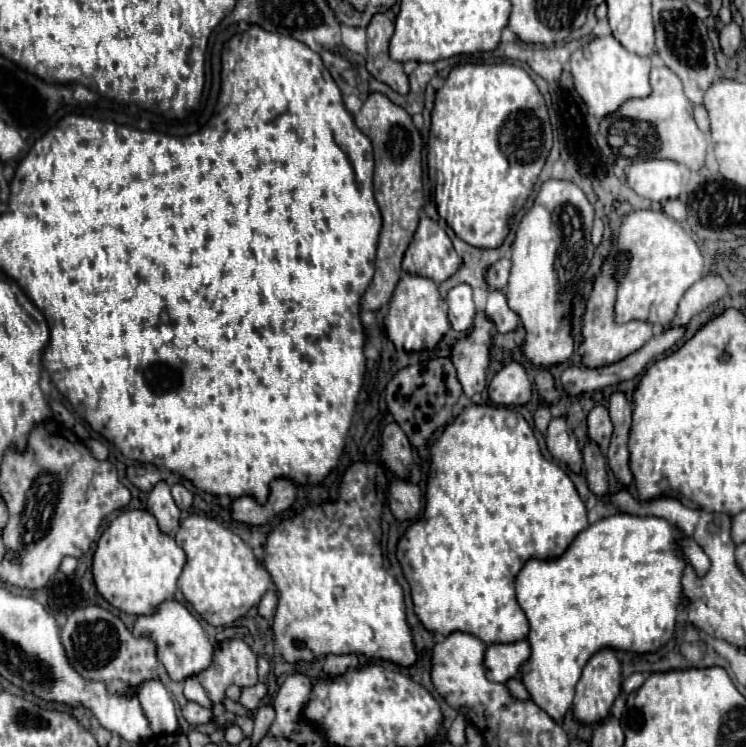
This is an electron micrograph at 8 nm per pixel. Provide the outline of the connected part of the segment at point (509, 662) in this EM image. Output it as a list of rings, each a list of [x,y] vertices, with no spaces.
[[[515,641],[515,643],[493,643],[485,649],[485,677],[495,683],[505,683],[507,679],[515,677],[521,663],[527,661],[531,655],[531,649],[527,641]]]

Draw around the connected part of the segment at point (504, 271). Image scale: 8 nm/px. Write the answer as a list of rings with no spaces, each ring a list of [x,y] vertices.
[[[499,259],[495,265],[491,265],[487,269],[485,279],[493,289],[505,289],[507,279],[509,279],[509,271],[511,271],[511,261],[509,259]]]

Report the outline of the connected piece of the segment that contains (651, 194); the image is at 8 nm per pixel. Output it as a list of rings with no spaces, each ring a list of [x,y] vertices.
[[[647,159],[635,163],[627,171],[627,185],[641,197],[651,201],[677,199],[681,193],[681,165],[669,159]]]

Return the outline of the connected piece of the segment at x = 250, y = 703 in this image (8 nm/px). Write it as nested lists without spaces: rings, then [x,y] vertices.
[[[257,681],[257,685],[253,685],[253,687],[249,687],[249,689],[243,689],[239,703],[253,711],[253,709],[259,707],[259,701],[261,701],[267,693],[269,693],[269,683],[267,683],[267,681]]]

